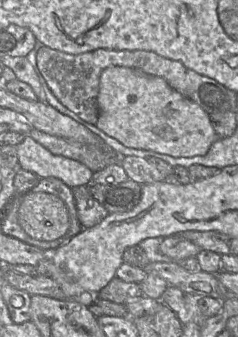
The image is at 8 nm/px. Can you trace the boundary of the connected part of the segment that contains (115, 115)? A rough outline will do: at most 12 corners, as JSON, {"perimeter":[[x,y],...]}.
{"perimeter":[[100,75],[97,128],[128,148],[194,157],[209,114],[163,78]]}

